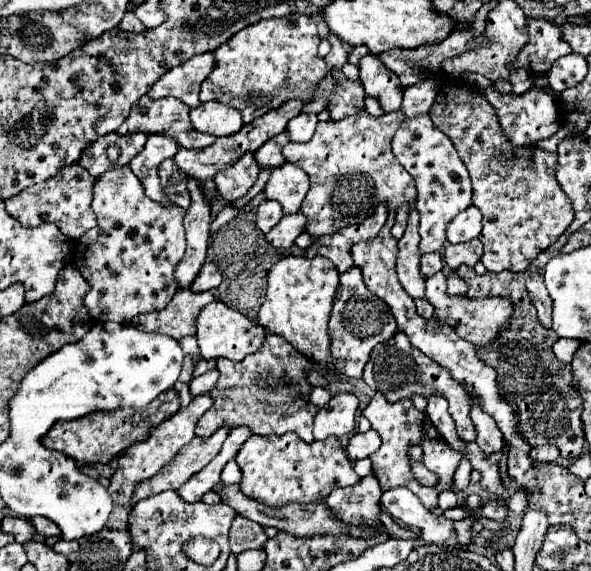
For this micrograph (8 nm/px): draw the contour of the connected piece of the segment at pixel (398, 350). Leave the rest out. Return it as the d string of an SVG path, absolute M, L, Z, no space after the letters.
M397 332L389 342L379 344L379 346L373 348L371 360L365 366L363 380L375 392L381 392L389 402L399 402L401 398L411 398L415 394L419 394L423 398L431 398L435 394L441 394L449 402L449 414L451 414L451 418L453 418L453 422L457 426L457 436L463 442L473 442L477 438L475 426L473 426L473 422L469 418L471 406L469 406L467 390L461 384L453 382L453 378L449 376L449 372L443 366L433 362L421 350L417 350L403 332Z

